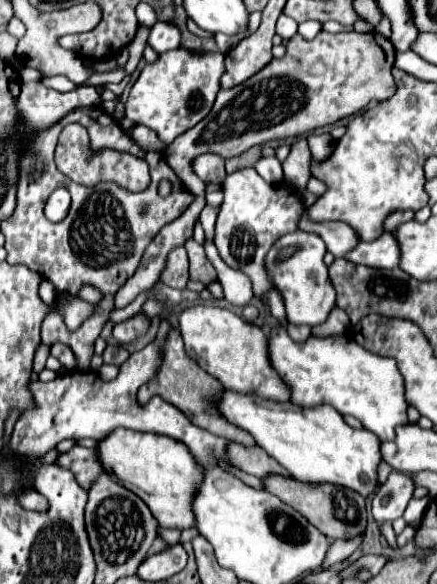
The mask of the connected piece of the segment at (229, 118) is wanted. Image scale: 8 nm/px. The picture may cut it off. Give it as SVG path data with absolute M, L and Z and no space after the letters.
M321 30L313 40L305 40L303 36L295 34L287 42L287 54L283 58L271 60L271 64L267 64L267 68L251 76L251 80L229 90L219 90L213 110L197 126L193 126L191 130L187 130L169 144L169 148L165 150L167 162L171 162L171 168L195 196L205 196L206 184L191 169L193 158L205 152L219 154L221 158L233 158L253 146L263 146L267 142L285 140L291 136L305 136L317 128L331 126L341 118L349 118L361 112L373 98L387 100L395 94L395 82L391 76L393 62L395 62L393 44L389 42L389 38L377 32L331 34Z

